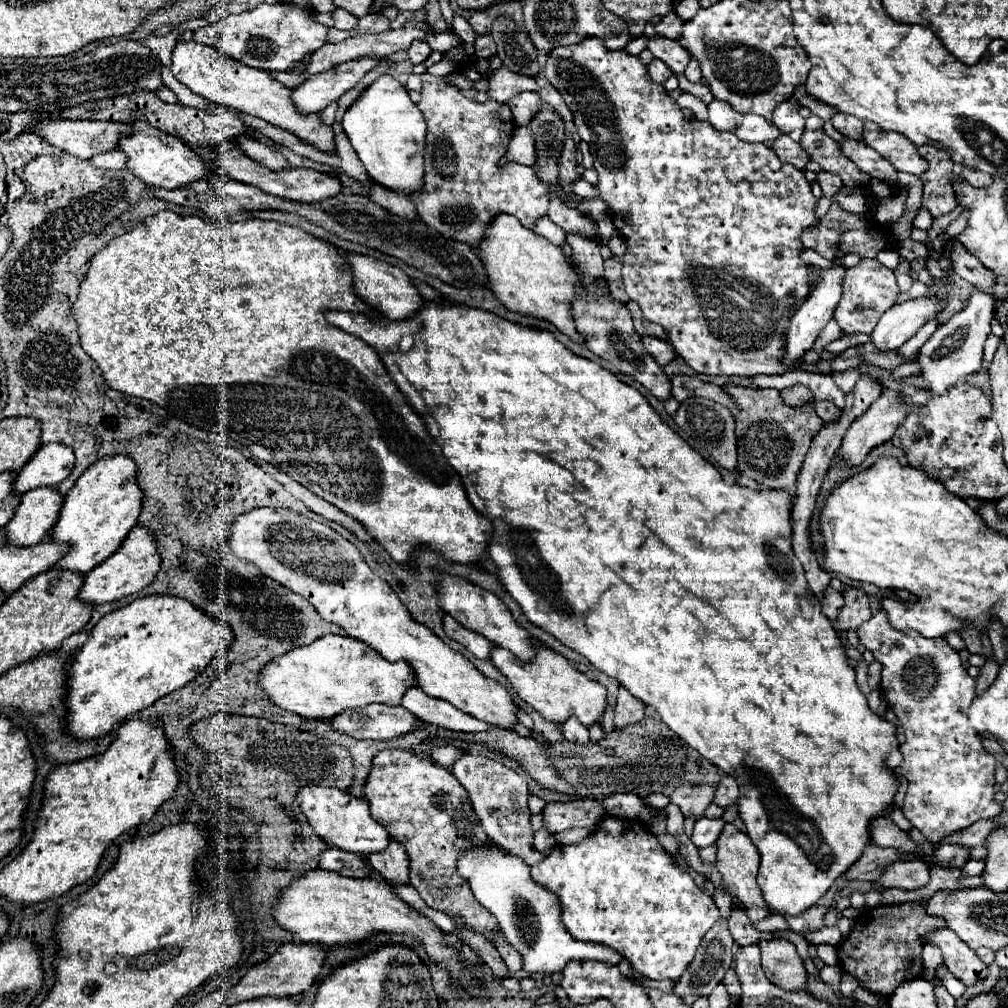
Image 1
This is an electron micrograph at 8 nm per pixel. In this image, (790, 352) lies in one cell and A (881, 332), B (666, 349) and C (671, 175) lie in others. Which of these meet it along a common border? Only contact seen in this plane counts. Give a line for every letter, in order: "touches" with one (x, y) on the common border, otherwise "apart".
A: apart
B: apart
C: touches (783, 346)

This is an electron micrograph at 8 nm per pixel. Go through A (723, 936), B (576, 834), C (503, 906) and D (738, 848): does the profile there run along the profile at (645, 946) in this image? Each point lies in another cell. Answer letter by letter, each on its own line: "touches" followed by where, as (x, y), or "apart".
A: touches (696, 949)
B: touches (577, 842)
C: touches (565, 924)
D: touches (716, 905)

